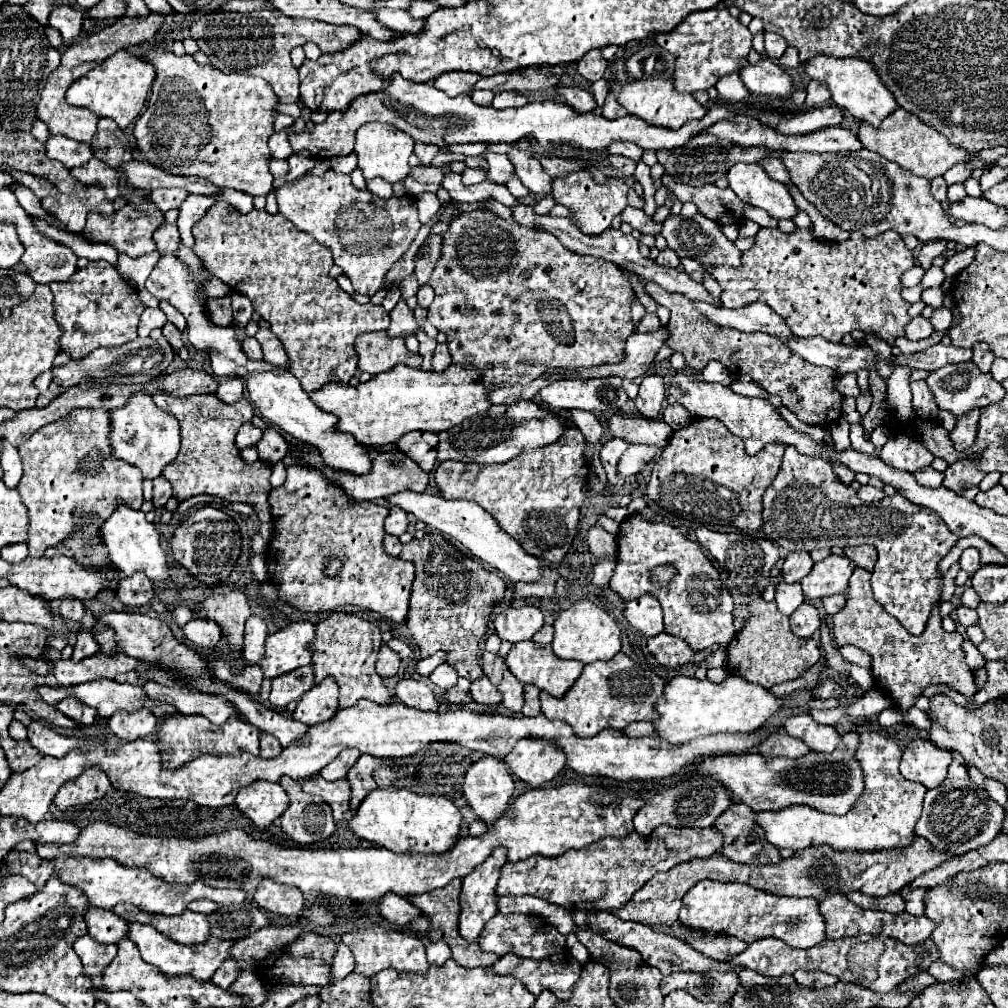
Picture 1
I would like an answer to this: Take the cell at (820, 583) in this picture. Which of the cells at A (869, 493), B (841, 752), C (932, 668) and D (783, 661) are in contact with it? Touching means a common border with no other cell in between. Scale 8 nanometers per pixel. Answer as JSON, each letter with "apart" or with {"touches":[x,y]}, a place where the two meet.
{"A":"apart","B":"apart","C":{"touches":[848,580]},"D":"apart"}

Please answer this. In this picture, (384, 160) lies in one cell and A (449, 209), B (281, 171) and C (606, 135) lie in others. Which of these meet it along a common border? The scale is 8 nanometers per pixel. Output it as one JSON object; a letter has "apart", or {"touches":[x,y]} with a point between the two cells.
{"A":"apart","B":"apart","C":{"touches":[385,124]}}

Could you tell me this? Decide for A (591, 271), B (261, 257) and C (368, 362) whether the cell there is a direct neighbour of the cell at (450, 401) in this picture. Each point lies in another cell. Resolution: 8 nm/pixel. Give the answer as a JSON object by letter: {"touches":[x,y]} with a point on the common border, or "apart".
{"A":{"touches":[478,376]},"B":{"touches":[327,383]},"C":{"touches":[395,365]}}

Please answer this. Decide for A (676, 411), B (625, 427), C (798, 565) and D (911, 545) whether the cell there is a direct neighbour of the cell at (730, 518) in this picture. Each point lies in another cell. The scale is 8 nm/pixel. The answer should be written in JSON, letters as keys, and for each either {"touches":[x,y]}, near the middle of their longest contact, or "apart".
{"A":{"touches":[684,425]},"B":{"touches":[668,439]},"C":"apart","D":{"touches":[768,487]}}

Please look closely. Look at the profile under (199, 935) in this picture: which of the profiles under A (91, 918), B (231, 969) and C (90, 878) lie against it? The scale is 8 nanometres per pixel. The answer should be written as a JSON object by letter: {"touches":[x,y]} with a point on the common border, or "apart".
{"A":{"touches":[120,916]},"B":"apart","C":{"touches":[148,911]}}

